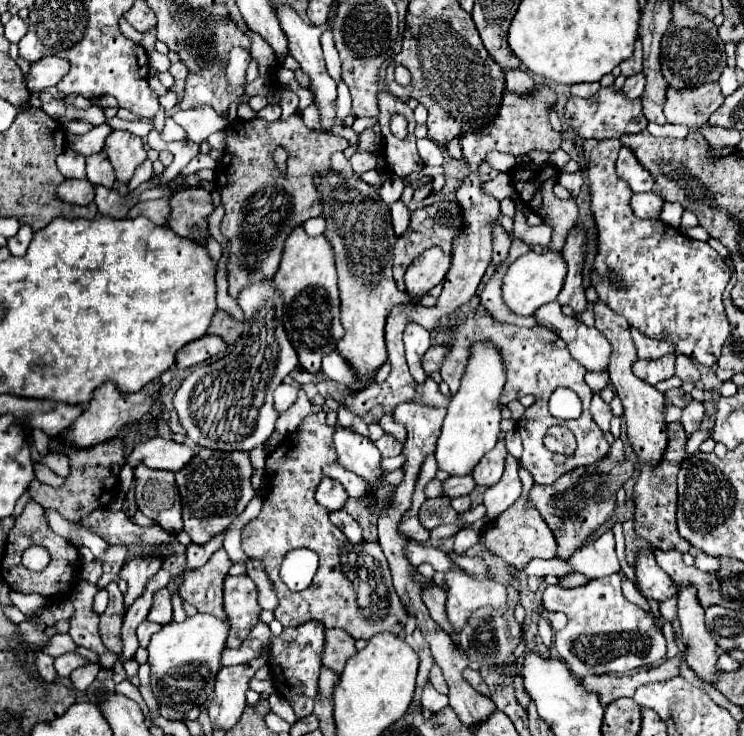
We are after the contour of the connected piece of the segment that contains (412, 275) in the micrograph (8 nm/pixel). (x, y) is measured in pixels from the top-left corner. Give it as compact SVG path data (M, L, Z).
M432 247L420 255L420 259L414 259L414 263L408 267L404 281L410 295L424 295L432 287L436 287L448 273L452 263L452 257L446 255L440 247Z

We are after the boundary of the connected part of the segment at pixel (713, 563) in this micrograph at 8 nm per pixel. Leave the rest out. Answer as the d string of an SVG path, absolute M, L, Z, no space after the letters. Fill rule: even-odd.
M698 551L698 555L696 555L696 567L698 567L700 571L716 571L718 565L720 565L720 563L718 563L716 557L710 557L710 555Z

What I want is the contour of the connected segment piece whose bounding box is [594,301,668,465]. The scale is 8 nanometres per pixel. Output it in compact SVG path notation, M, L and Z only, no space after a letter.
M596 303L594 307L594 315L596 315L596 329L610 341L612 345L612 355L610 355L610 363L608 363L608 371L610 371L610 383L616 389L616 395L622 399L624 405L624 415L622 419L626 421L628 429L628 439L632 441L632 447L636 451L636 455L640 457L640 463L644 465L646 461L654 461L660 459L660 455L664 453L664 447L668 443L668 435L666 435L666 423L664 423L664 393L656 391L652 385L644 383L642 379L638 379L632 373L632 363L636 361L636 349L630 337L630 325L626 323L624 317L616 315L606 303Z

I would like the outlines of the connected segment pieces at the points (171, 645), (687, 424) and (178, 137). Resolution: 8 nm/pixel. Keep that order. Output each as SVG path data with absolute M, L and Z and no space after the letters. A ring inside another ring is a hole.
M196 613L182 623L170 621L162 627L148 645L148 663L152 671L152 691L170 709L186 713L194 707L204 707L210 693L214 691L214 681L220 671L220 657L226 649L226 637L230 631L230 621L222 621L214 615Z
M692 399L692 401L682 409L680 423L684 425L684 431L688 431L688 435L692 435L692 433L698 429L702 417L704 417L704 407L702 407L702 403L696 401L696 399Z
M166 117L164 131L160 133L160 137L162 137L164 141L184 141L184 139L188 139L186 131L184 131L180 125L176 125L170 117Z

